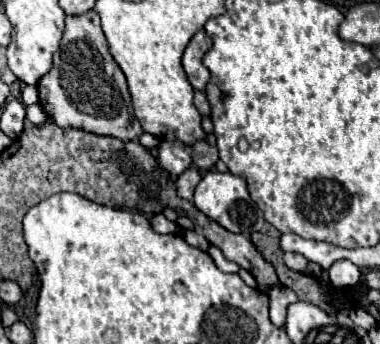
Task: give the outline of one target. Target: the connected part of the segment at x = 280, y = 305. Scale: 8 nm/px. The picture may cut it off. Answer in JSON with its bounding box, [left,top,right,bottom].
[269,286,297,328]

